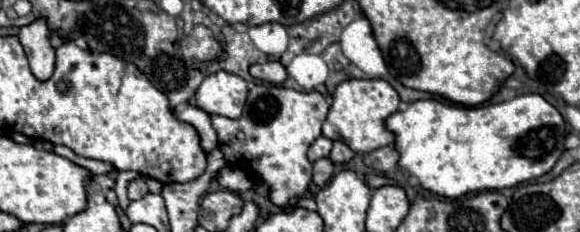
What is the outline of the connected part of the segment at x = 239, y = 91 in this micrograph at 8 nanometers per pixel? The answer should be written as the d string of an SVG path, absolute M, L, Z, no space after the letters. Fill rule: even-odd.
M219 70L207 76L195 92L195 106L207 114L239 118L247 100L247 82L231 72Z

